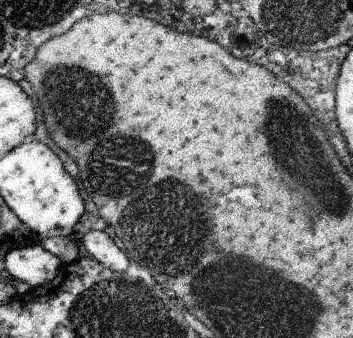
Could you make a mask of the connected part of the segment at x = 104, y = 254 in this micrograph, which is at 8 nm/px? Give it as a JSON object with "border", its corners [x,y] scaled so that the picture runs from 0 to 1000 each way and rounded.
{"border":[[[255,683],[224,698],[229,731],[266,766],[317,802],[357,802],[363,760],[329,731],[329,719],[295,683]]]}

